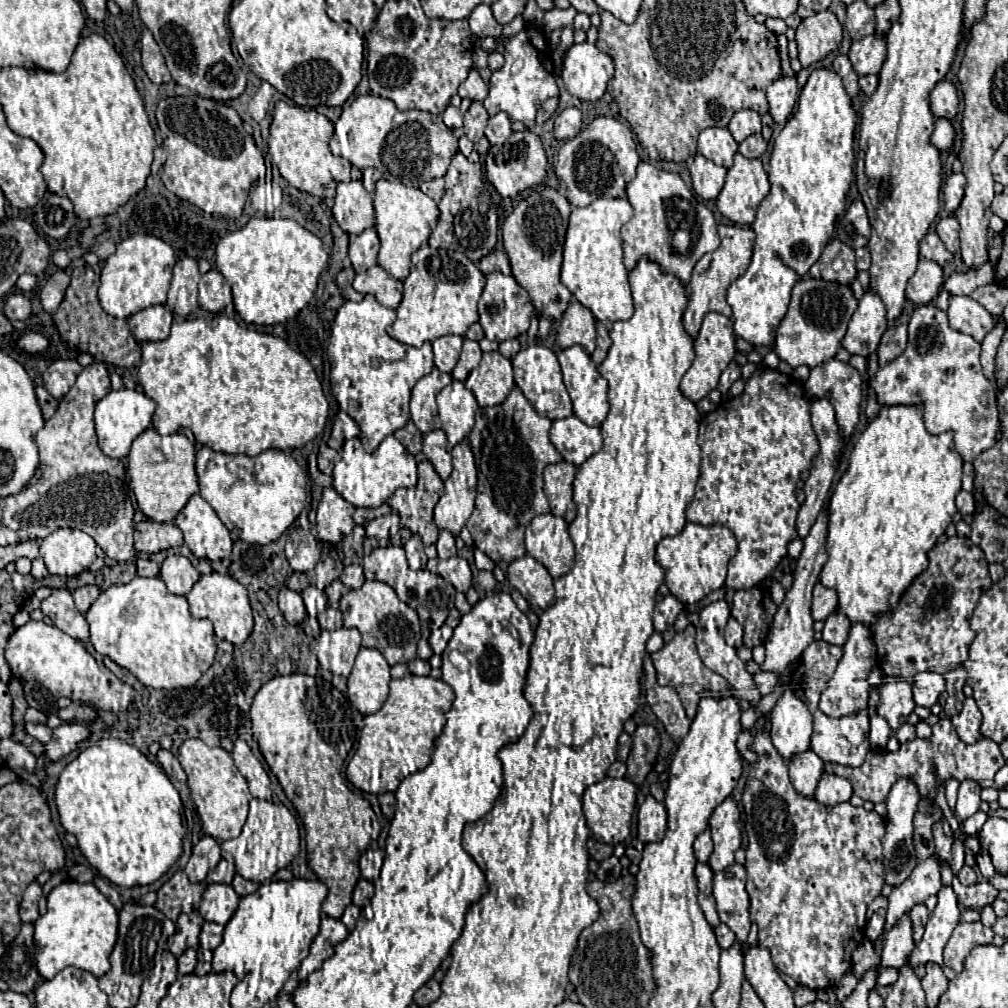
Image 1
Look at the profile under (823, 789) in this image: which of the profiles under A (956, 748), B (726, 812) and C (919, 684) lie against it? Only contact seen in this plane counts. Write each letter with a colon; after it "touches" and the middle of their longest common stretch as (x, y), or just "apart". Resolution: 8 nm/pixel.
A: touches (842, 777)
B: apart
C: apart

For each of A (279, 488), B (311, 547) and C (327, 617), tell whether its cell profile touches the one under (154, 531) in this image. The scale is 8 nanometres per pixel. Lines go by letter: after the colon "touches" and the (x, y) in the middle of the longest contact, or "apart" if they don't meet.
A: apart
B: apart
C: apart

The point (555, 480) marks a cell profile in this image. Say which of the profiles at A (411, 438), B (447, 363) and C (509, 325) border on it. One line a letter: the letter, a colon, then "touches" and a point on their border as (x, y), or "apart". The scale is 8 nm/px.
A: apart
B: apart
C: apart

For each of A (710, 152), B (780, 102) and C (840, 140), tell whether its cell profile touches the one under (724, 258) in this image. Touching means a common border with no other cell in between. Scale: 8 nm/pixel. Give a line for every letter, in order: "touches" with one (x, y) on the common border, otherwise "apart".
A: apart
B: apart
C: touches (743, 274)

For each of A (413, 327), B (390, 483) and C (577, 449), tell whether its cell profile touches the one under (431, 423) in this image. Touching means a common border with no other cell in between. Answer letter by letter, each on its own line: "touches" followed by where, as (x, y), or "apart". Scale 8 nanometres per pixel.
A: apart
B: apart
C: apart

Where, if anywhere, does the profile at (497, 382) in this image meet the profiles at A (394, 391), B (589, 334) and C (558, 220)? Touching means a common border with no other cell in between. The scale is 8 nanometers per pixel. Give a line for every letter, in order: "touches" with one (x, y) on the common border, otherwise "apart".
A: apart
B: apart
C: apart

